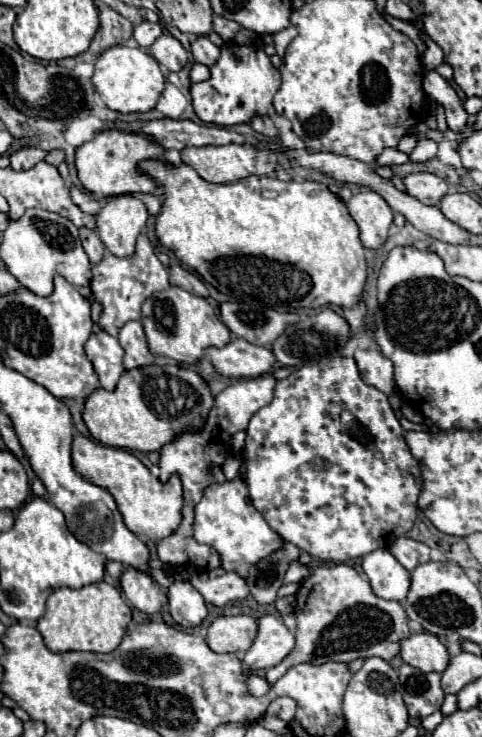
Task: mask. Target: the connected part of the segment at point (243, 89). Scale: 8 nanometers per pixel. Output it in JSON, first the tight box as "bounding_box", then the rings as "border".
{"bounding_box":[192,45,280,127],"border":[[[222,45],[218,63],[210,69],[210,79],[192,85],[192,103],[196,115],[204,123],[220,127],[232,127],[236,123],[248,123],[256,115],[274,115],[272,97],[280,87],[280,71],[270,63],[270,57],[260,45]]]}

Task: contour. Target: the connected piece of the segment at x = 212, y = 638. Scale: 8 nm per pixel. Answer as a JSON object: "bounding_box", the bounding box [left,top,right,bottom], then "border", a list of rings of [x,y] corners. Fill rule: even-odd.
{"bounding_box":[208,615,256,653],"border":[[[222,615],[208,627],[208,645],[216,653],[244,653],[256,637],[256,619],[250,615]]]}

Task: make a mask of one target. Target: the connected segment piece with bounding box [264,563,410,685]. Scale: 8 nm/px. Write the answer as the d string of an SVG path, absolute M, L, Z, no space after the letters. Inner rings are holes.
M350 565L314 567L296 593L294 615L298 621L296 645L290 655L264 673L268 685L274 685L290 667L304 661L322 665L324 661L352 663L354 659L380 657L390 661L400 653L400 639L410 637L406 613L400 603L380 599L372 593L368 579Z

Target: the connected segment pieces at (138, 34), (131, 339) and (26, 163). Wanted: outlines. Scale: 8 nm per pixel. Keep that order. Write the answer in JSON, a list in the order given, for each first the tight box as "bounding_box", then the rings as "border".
[{"bounding_box":[132,21,162,47],"border":[[[150,21],[136,25],[132,31],[132,37],[136,39],[136,43],[140,47],[150,47],[160,35],[162,35],[162,27],[158,23],[150,23]]]},{"bounding_box":[118,321,156,369],"border":[[[128,321],[120,333],[118,341],[124,349],[124,369],[136,369],[136,367],[146,367],[156,361],[156,357],[148,349],[148,341],[142,329],[140,321]]]},{"bounding_box":[10,147,46,171],"border":[[[24,147],[10,155],[10,167],[14,171],[26,171],[26,169],[32,169],[44,157],[46,157],[46,151],[42,151],[38,147]]]}]

